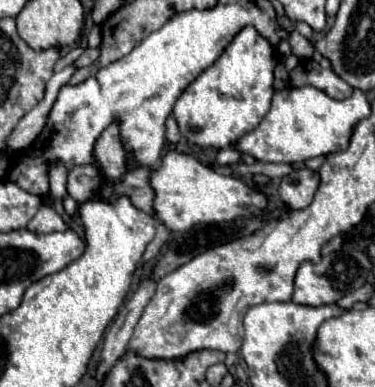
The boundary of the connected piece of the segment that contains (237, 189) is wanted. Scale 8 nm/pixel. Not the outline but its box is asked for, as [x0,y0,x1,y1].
[150,150,266,232]

